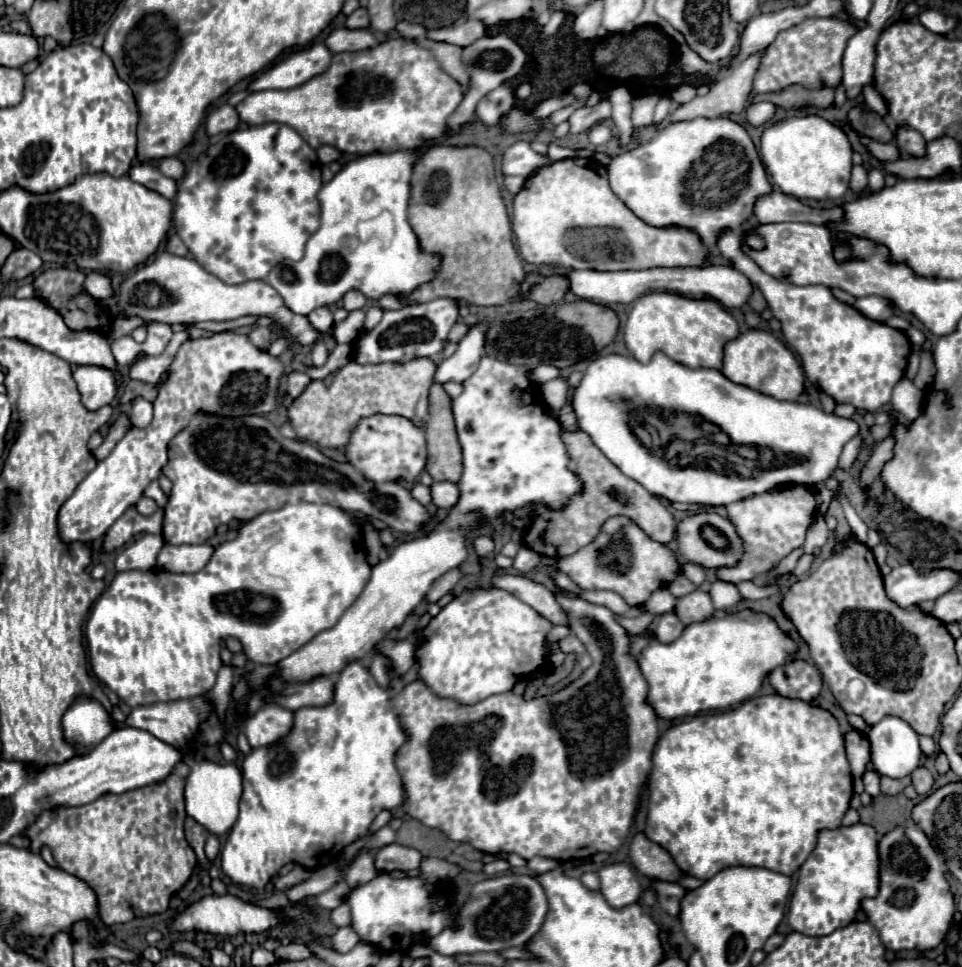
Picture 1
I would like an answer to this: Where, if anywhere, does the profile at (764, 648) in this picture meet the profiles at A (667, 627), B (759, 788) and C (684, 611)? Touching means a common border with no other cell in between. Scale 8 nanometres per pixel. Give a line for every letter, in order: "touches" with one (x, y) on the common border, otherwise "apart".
A: touches (669, 642)
B: touches (727, 708)
C: touches (700, 621)

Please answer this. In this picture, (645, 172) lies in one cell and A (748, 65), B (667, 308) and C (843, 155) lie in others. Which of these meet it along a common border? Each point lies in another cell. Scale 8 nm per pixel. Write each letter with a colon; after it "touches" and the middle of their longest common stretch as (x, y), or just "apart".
A: touches (698, 117)
B: apart
C: touches (764, 171)

